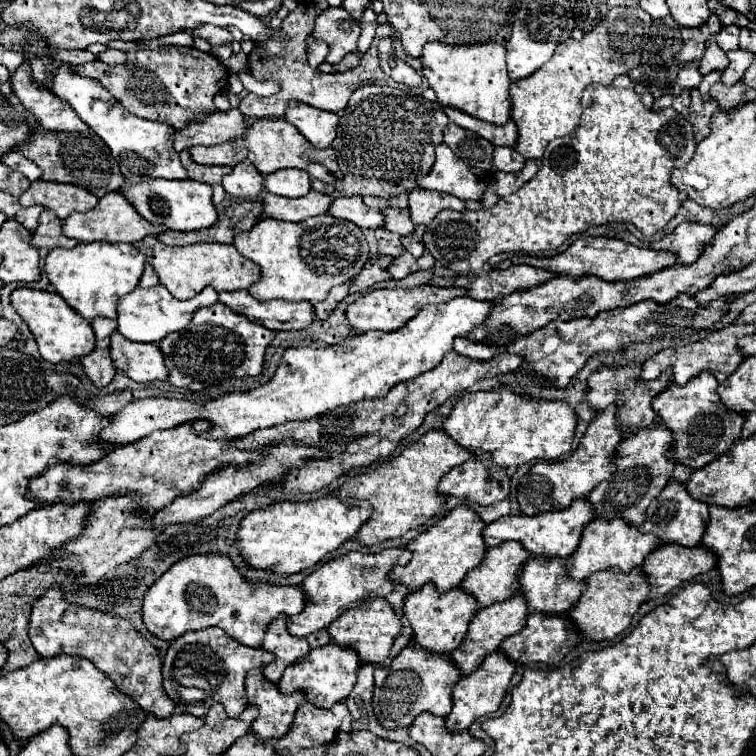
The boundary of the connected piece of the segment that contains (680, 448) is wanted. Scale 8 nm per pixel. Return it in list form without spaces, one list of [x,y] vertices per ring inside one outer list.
[[[701,373],[683,387],[669,385],[667,391],[659,393],[653,399],[651,407],[655,415],[659,415],[661,423],[673,433],[673,443],[667,451],[667,459],[687,465],[691,471],[697,471],[715,461],[719,455],[727,453],[737,439],[741,439],[743,415],[727,409],[717,399],[717,379],[711,377],[711,373]]]

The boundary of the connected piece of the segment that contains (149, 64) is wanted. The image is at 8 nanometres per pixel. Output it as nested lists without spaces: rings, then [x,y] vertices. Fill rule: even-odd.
[[[163,45],[157,51],[139,49],[125,51],[125,55],[127,59],[123,65],[91,61],[85,65],[73,65],[73,69],[81,77],[91,77],[105,89],[111,89],[113,97],[133,115],[169,123],[177,131],[185,129],[191,121],[201,121],[207,113],[213,113],[213,97],[229,85],[229,73],[223,63],[211,53],[201,53],[195,47]]]

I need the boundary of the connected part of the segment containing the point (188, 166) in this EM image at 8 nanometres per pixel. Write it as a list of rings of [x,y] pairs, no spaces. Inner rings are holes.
[[[185,149],[181,153],[181,165],[185,167],[185,171],[189,173],[189,179],[195,179],[195,181],[201,181],[201,183],[207,183],[213,187],[213,201],[215,205],[219,205],[225,197],[225,189],[221,185],[221,179],[223,175],[231,173],[229,167],[209,167],[209,165],[199,165],[191,159],[191,153],[189,149]]]

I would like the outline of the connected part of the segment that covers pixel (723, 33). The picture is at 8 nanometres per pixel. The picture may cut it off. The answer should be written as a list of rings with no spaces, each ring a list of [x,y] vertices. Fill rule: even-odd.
[[[729,25],[729,27],[723,27],[719,31],[719,35],[715,37],[717,45],[723,49],[723,51],[733,51],[739,47],[739,27],[737,25]]]

